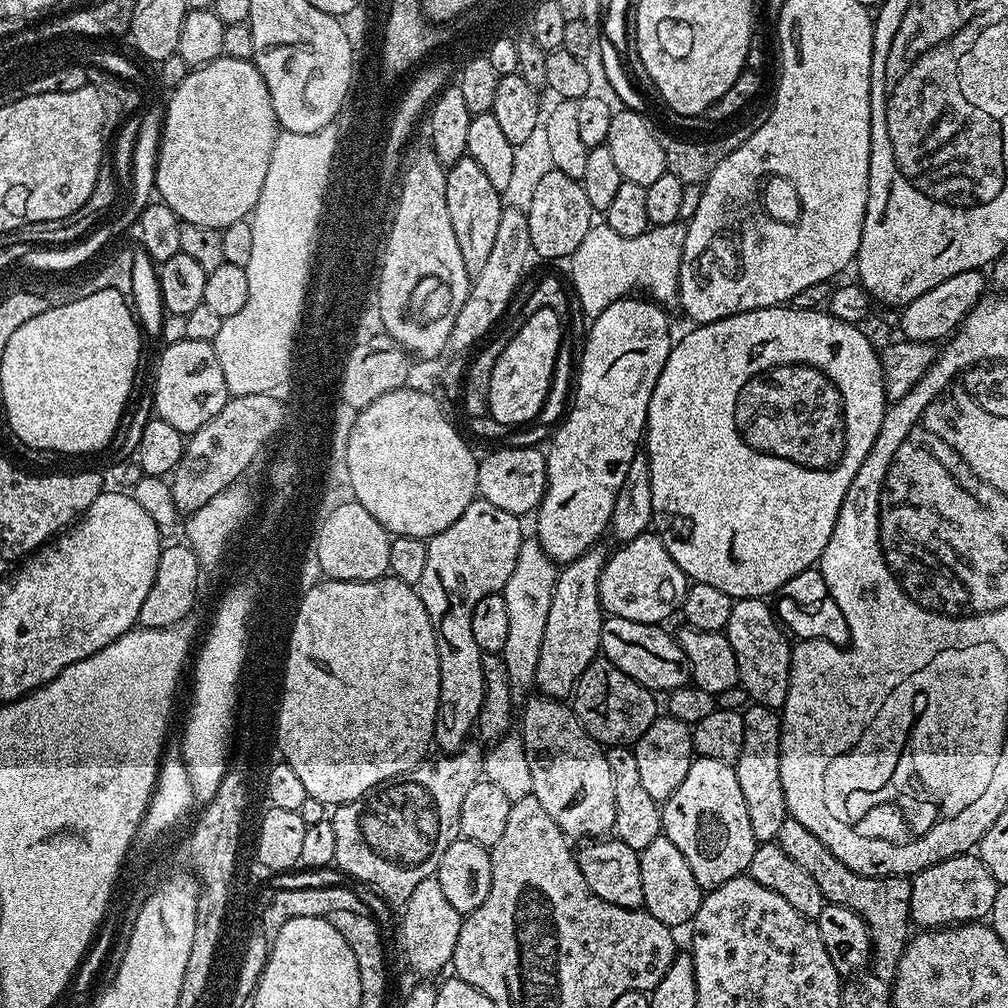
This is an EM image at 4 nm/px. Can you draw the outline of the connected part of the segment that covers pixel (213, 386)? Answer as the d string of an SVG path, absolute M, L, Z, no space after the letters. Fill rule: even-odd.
M179 340L163 349L156 364L156 412L161 420L170 422L174 430L191 434L197 432L229 398L226 378L222 378L222 366L218 366L218 354L206 341Z

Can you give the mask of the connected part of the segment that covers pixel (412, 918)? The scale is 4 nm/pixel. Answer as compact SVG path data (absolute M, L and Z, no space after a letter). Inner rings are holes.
M436 876L422 878L418 886L414 886L414 894L402 906L404 917L399 917L400 944L404 947L404 956L408 964L416 972L436 972L439 968L449 967L454 946L458 942L458 930L462 913L454 910L442 891L442 882Z

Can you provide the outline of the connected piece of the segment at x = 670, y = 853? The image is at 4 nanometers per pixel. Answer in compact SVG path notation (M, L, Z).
M662 834L640 852L640 869L644 911L673 930L679 929L679 924L691 925L692 919L698 914L698 906L704 901L705 893L698 886L698 878L694 878L690 862L686 862L682 850L678 850L678 846L674 846L674 842Z

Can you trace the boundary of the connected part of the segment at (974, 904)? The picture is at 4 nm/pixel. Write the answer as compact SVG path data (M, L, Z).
M957 854L923 868L911 877L911 919L931 930L954 924L980 922L991 913L998 882L976 854Z

